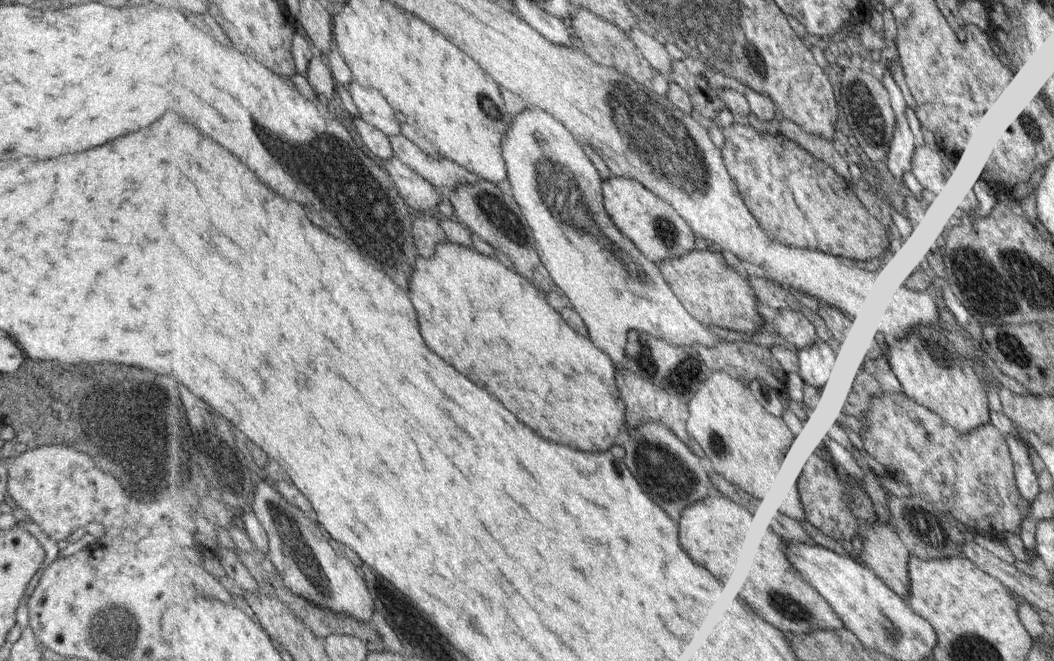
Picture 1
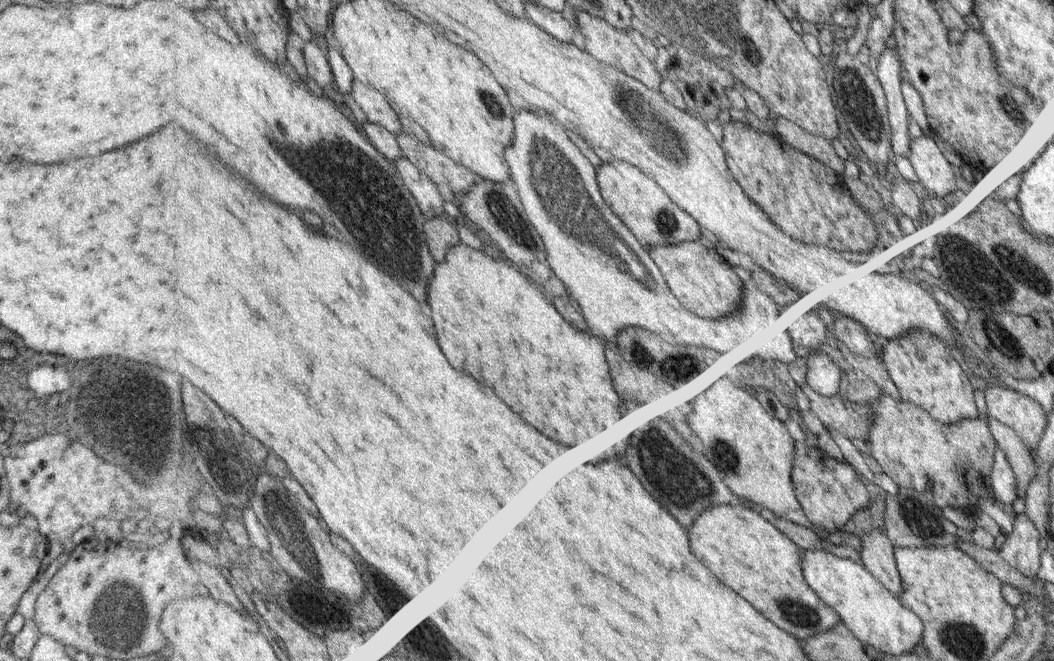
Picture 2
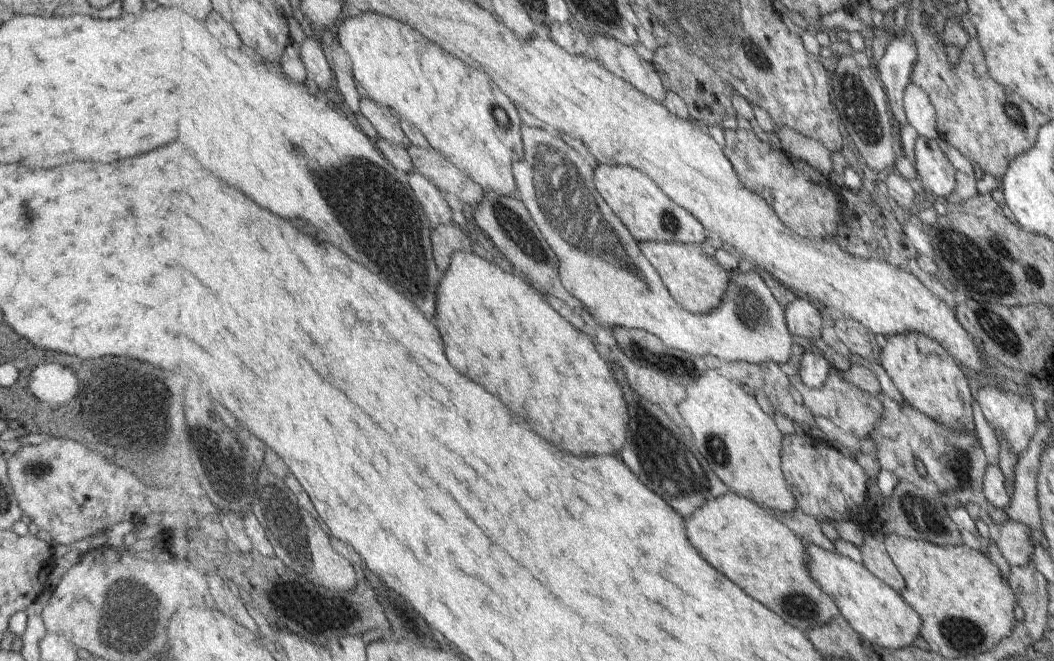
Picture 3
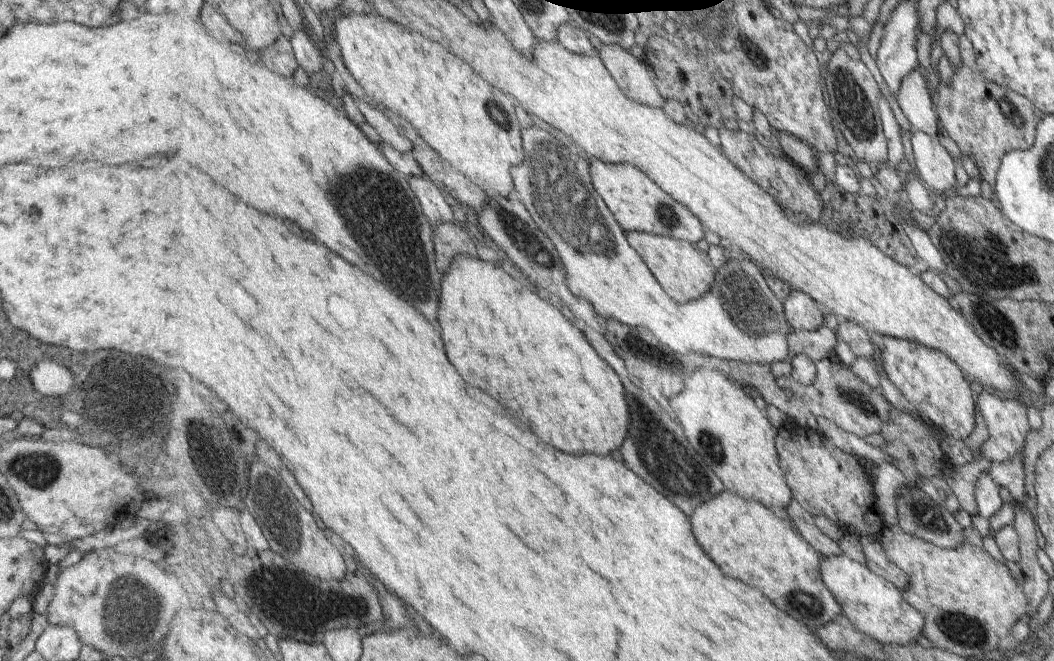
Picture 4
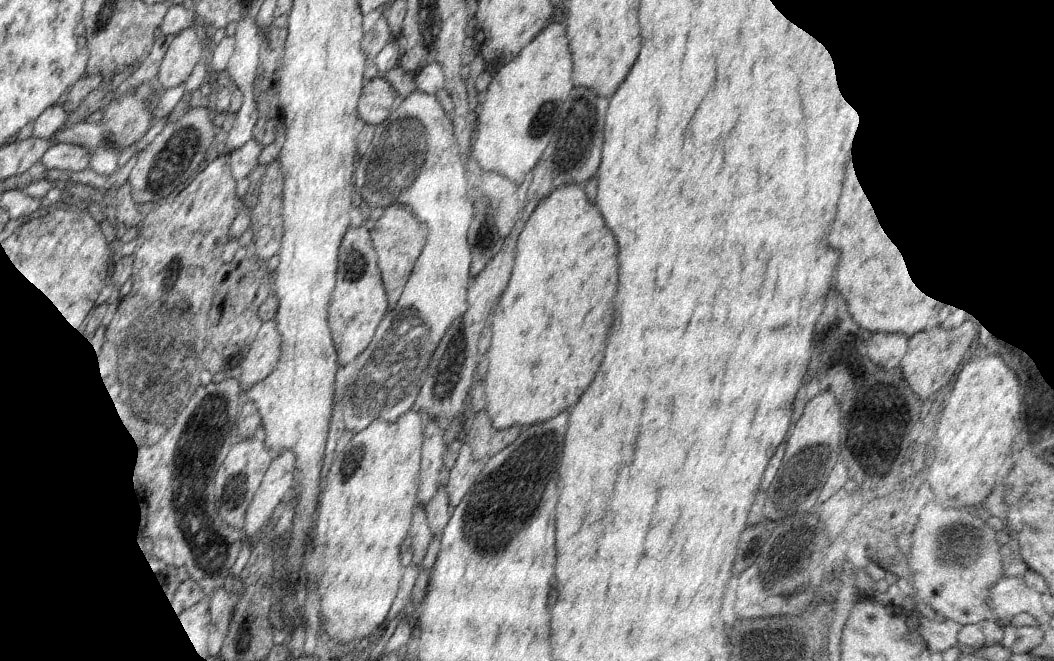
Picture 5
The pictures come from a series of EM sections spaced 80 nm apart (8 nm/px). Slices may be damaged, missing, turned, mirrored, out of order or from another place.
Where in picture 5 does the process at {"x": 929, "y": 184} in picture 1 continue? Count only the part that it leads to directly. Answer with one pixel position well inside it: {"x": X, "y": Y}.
{"x": 185, "y": 51}

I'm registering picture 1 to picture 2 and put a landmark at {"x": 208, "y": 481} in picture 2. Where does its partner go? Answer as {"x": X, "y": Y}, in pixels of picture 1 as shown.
{"x": 205, "y": 483}

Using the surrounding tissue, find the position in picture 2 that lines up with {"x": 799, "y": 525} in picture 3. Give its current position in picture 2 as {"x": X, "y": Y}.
{"x": 804, "y": 531}

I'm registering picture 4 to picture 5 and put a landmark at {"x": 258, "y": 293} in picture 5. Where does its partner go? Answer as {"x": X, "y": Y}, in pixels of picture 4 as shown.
{"x": 688, "y": 112}

